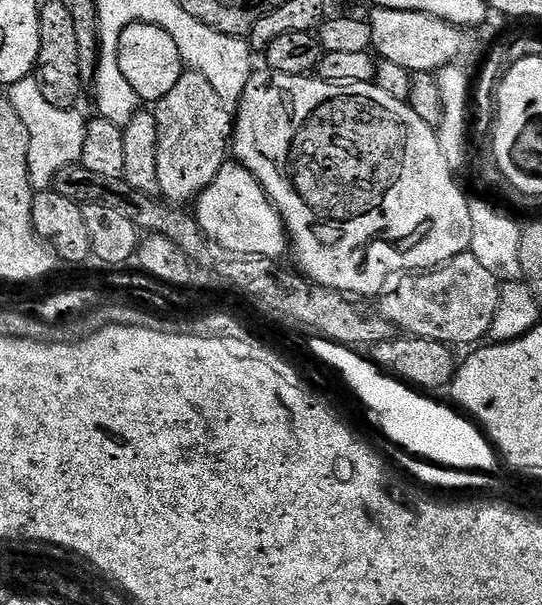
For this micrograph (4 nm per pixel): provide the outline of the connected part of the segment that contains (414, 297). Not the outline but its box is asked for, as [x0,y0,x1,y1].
[377,252,501,348]

